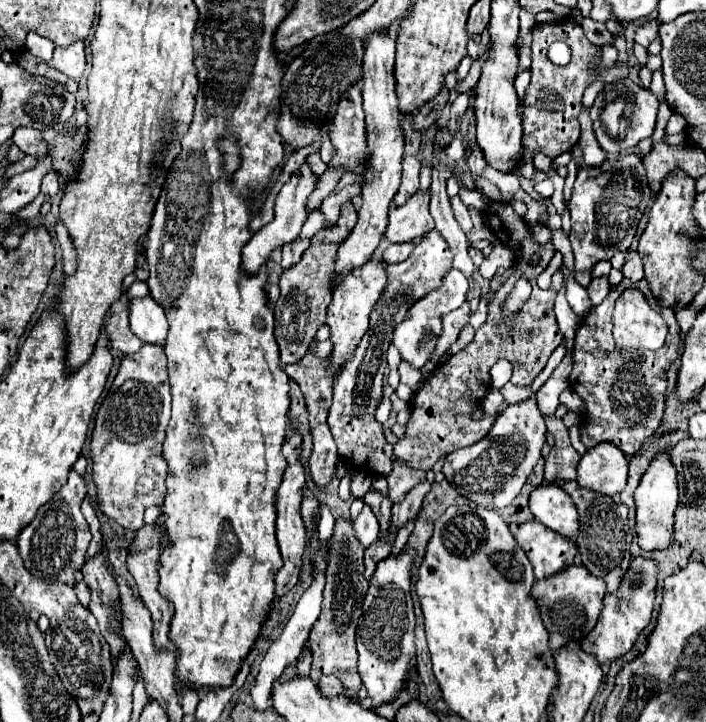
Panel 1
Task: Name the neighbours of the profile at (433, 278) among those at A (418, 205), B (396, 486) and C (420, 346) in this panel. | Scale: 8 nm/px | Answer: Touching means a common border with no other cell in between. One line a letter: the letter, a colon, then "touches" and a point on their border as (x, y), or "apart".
A: touches (426, 233)
B: touches (391, 470)
C: touches (416, 301)

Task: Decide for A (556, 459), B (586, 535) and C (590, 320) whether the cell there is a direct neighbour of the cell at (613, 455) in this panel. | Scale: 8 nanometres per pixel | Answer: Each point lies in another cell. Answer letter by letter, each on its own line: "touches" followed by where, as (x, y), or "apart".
A: touches (576, 467)
B: touches (601, 494)
C: touches (612, 444)

